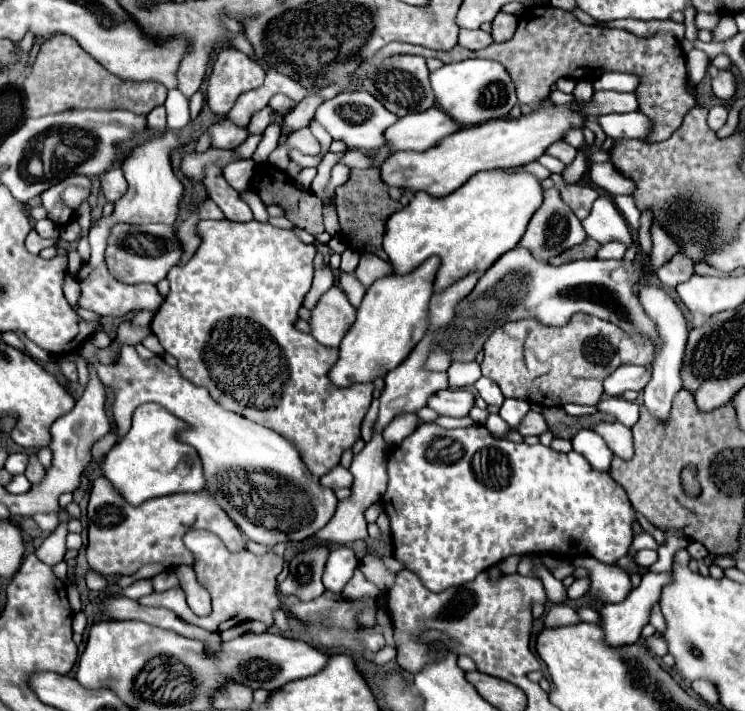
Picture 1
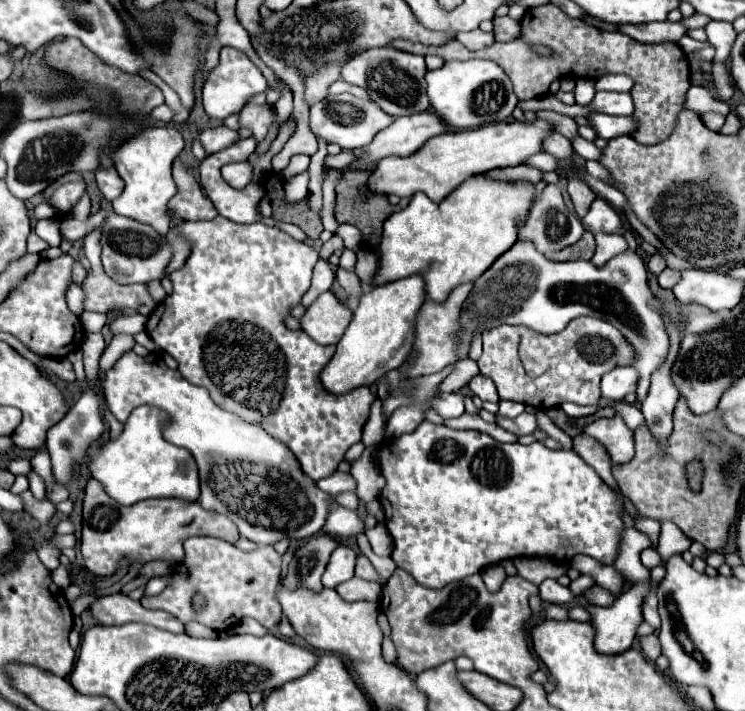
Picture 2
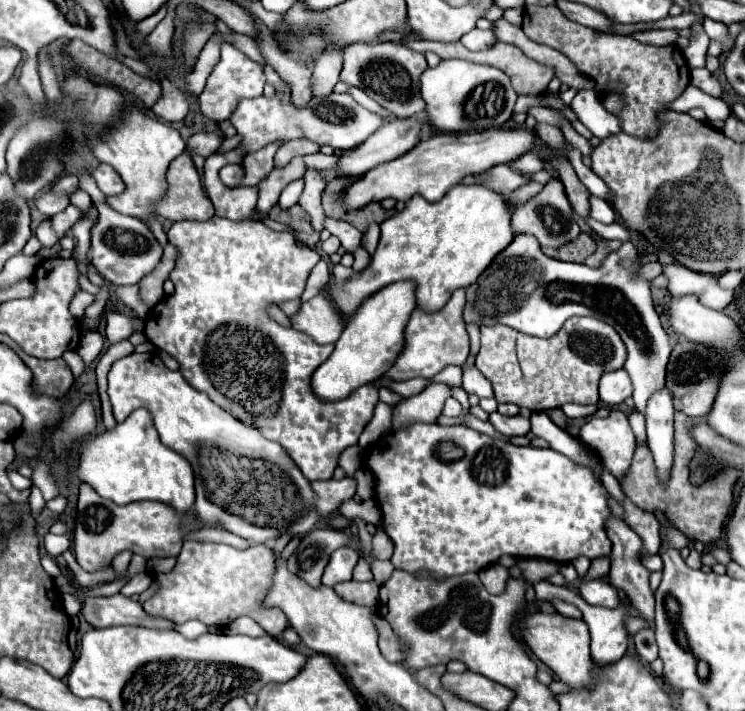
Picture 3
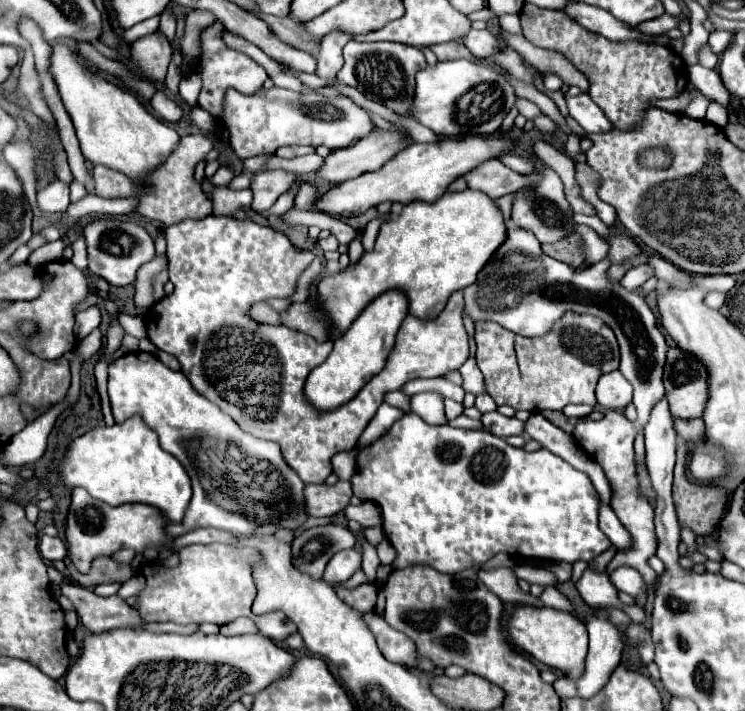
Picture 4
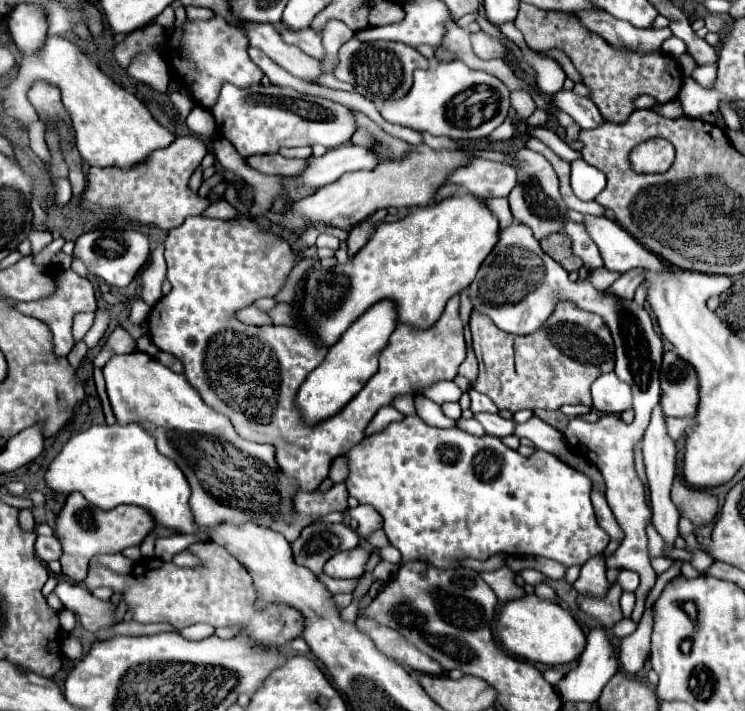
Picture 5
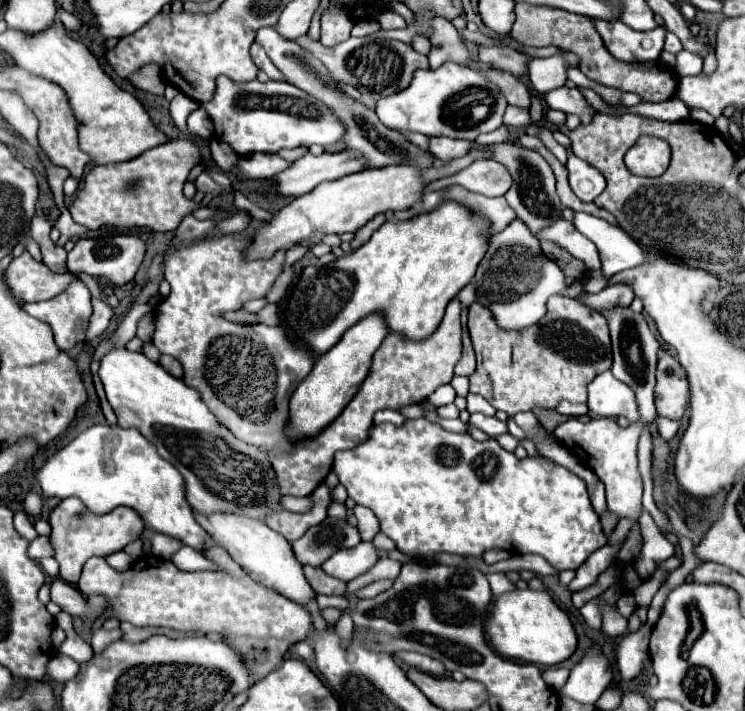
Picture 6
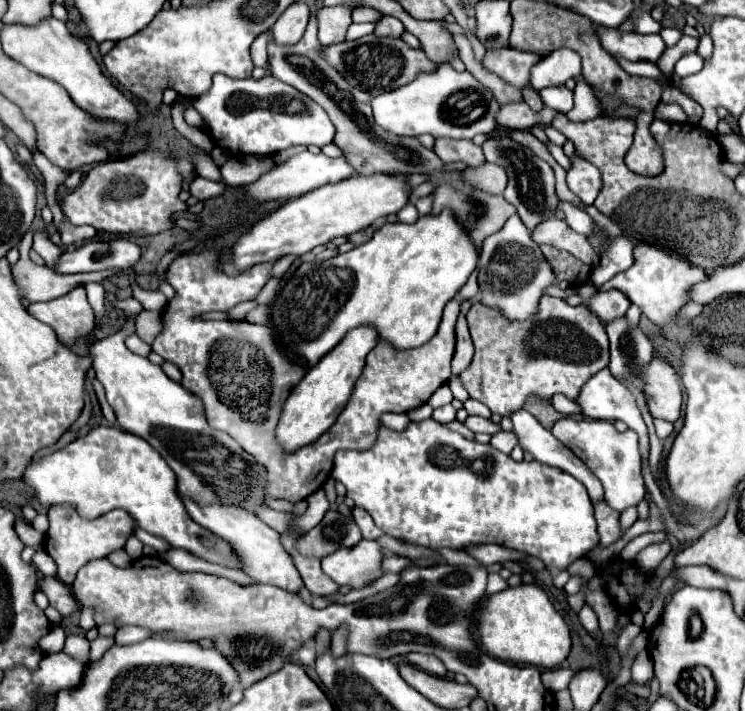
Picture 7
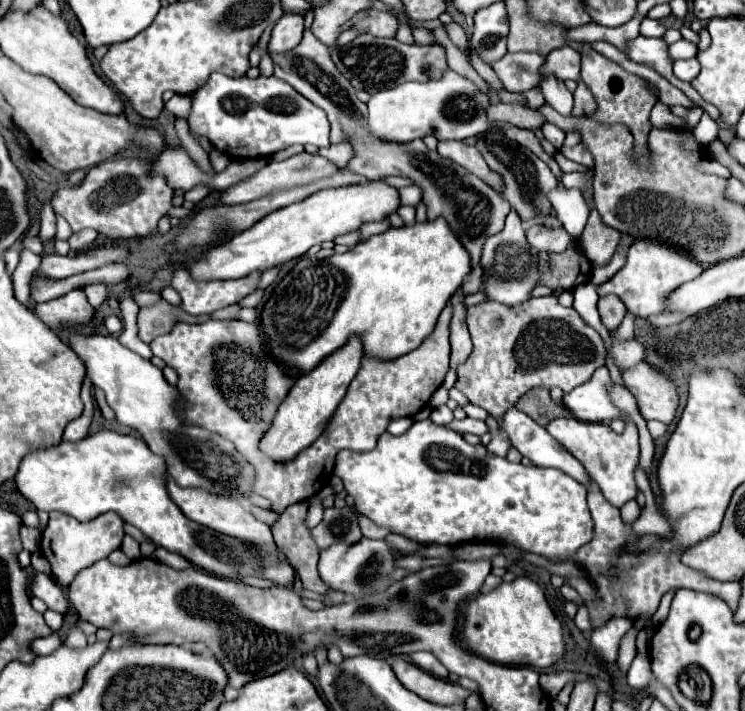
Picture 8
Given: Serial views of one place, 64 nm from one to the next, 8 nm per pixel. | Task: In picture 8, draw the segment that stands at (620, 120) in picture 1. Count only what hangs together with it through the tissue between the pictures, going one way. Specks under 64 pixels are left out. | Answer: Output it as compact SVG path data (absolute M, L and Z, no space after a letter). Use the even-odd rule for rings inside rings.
M548 76L540 84L540 90L542 90L548 106L552 106L562 116L570 116L570 112L572 112L572 92L564 86L562 80L556 80L556 78Z

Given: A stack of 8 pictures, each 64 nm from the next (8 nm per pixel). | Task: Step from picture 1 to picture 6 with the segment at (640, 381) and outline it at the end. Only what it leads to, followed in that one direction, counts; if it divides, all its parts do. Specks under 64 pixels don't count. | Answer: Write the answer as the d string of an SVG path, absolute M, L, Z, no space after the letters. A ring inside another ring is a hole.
M602 372L590 382L588 410L592 416L608 416L608 418L626 416L630 418L630 422L638 420L638 408L632 388L616 380L612 372Z

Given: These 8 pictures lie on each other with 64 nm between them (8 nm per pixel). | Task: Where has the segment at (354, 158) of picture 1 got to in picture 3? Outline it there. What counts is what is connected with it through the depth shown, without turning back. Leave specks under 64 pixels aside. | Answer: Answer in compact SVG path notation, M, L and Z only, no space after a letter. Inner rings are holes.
M312 154L312 156L306 156L306 166L308 168L318 168L318 170L330 170L338 164L338 154L332 154L332 156L326 156L326 154Z

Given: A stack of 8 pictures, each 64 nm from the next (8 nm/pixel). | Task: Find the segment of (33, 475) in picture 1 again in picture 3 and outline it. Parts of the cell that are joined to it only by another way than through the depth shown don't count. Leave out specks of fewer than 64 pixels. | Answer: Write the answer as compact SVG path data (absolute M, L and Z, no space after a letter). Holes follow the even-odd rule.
M32 486L30 490L32 490L32 494L30 494L30 510L32 510L32 516L38 516L40 510L44 508L46 500L42 498L42 492L40 492L38 486Z

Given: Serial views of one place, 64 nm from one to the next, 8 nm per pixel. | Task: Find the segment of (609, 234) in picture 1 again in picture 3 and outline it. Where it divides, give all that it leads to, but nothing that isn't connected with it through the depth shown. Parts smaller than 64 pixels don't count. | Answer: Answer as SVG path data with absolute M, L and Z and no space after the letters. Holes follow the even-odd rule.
M592 196L592 198L590 198L590 206L590 218L593 218L606 225L610 225L615 222L615 210L609 202L604 202L604 200L600 200L600 198Z

